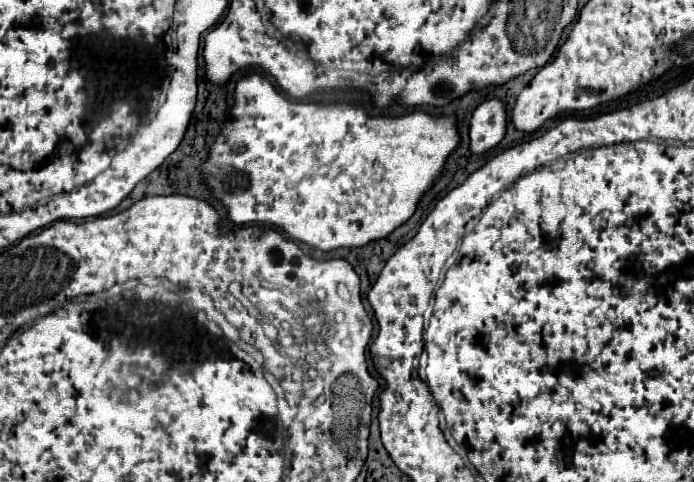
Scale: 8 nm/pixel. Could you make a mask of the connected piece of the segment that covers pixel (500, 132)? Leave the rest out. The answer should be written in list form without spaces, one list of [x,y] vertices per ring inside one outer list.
[[[500,98],[484,100],[470,120],[470,150],[482,154],[494,148],[506,134],[506,104]]]

